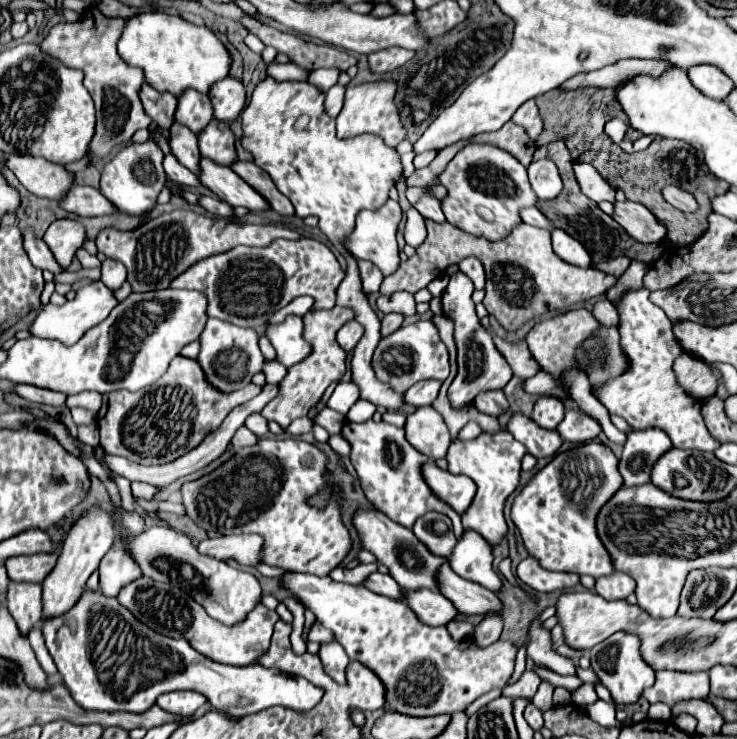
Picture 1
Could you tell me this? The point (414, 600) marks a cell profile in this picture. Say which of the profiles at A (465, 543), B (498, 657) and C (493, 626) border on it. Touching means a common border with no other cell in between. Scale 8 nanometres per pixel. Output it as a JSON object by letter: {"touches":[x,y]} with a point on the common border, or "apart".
{"A":"apart","B":{"touches":[419,618]},"C":"apart"}

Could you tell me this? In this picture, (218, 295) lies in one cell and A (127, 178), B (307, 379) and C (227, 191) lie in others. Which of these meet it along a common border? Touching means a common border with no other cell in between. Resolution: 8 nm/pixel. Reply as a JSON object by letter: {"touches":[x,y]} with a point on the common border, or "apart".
{"A":"apart","B":{"touches":[324,308]},"C":"apart"}

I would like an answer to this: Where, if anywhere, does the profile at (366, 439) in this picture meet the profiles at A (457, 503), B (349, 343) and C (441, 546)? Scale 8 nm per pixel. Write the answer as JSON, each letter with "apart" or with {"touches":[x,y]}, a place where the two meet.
{"A":{"touches":[432,492]},"B":"apart","C":{"touches":[438,511]}}

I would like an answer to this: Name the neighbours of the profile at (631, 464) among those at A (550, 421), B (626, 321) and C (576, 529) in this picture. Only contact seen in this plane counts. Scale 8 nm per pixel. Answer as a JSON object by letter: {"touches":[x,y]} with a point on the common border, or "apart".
{"A":"apart","B":{"touches":[657,428]},"C":{"touches":[619,473]}}

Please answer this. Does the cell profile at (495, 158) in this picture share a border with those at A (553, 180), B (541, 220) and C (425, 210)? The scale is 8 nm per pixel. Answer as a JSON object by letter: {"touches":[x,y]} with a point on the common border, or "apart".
{"A":{"touches":[531,185]},"B":{"touches":[523,209]},"C":{"touches":[442,211]}}

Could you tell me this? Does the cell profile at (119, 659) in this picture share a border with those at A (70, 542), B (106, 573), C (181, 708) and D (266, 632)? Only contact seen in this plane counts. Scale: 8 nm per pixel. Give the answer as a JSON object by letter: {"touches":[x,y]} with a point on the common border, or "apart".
{"A":{"touches":[68,610]},"B":{"touches":[107,596]},"C":{"touches":[182,690]},"D":{"touches":[178,638]}}

